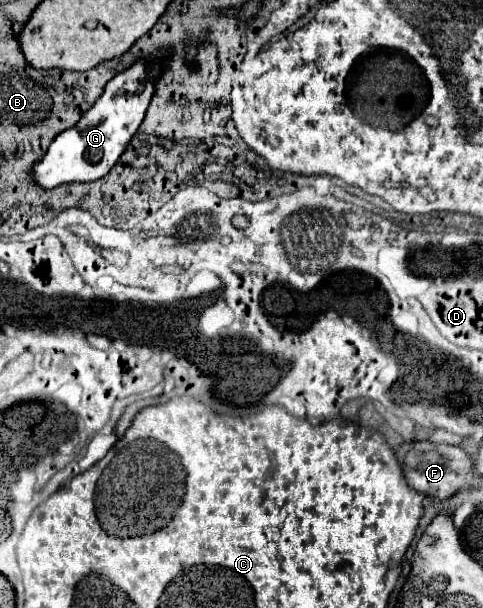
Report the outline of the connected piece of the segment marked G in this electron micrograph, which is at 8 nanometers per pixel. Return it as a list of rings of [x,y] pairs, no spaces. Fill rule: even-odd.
[[[138,62],[130,70],[112,78],[96,106],[80,118],[78,126],[56,136],[42,160],[30,168],[32,182],[44,190],[50,190],[70,182],[94,182],[108,174],[144,120],[148,102],[154,94],[154,78],[158,70],[158,62]]]

